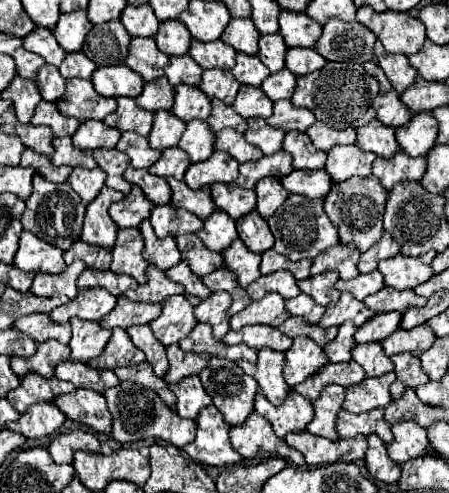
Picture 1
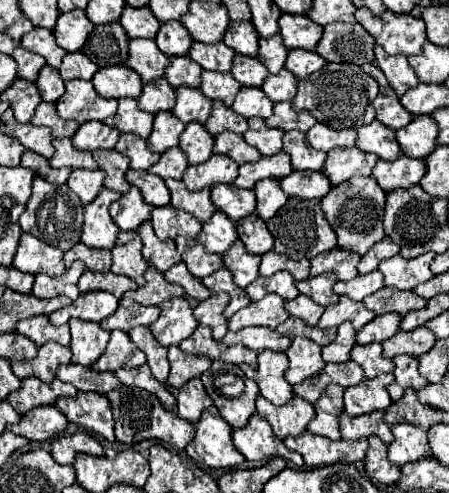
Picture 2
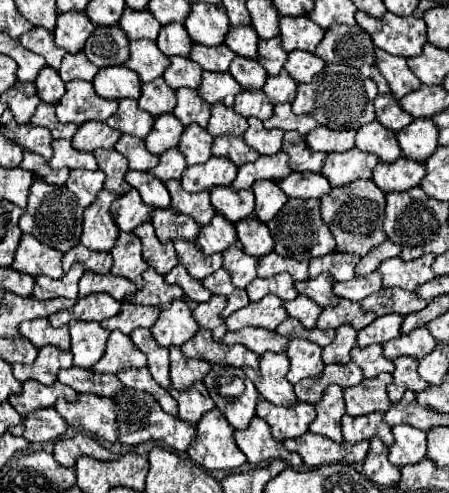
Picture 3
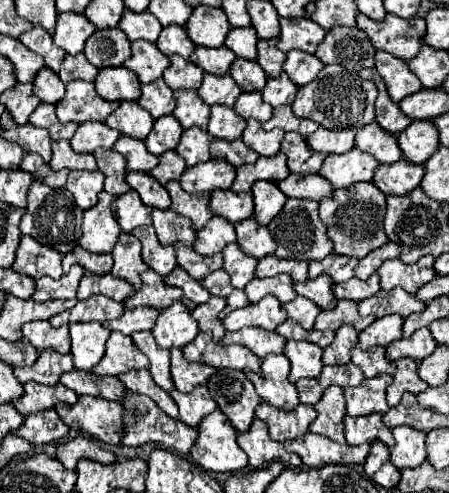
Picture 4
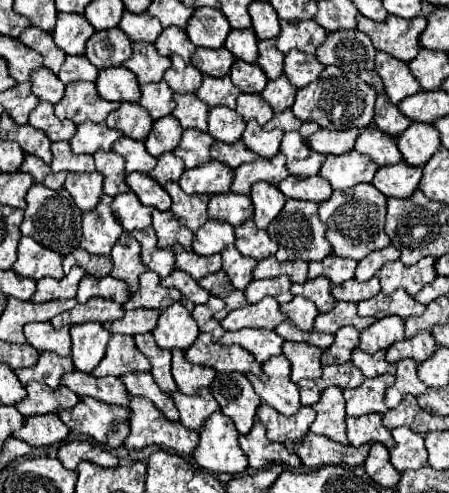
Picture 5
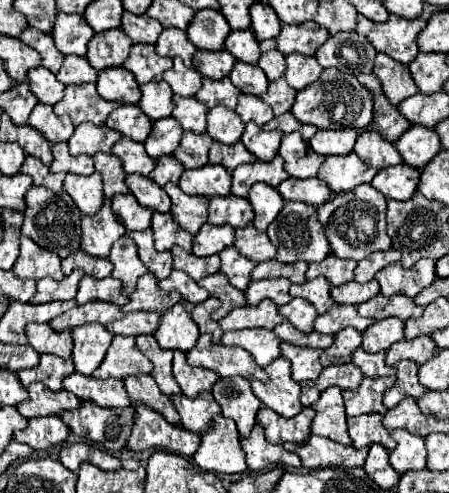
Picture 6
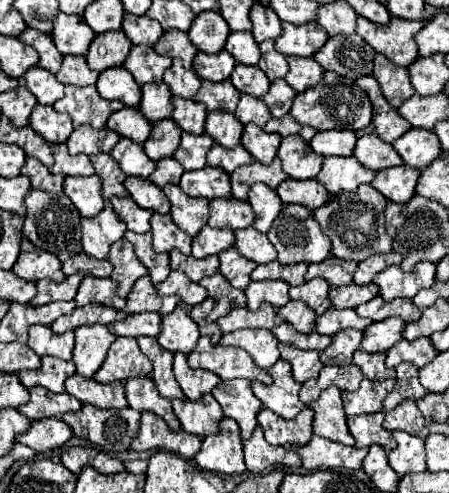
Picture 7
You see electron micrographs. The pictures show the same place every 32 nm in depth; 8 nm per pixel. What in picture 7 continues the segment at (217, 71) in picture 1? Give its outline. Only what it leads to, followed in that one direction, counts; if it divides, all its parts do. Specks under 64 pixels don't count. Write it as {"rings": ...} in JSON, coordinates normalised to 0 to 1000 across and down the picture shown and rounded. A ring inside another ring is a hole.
{"rings":[[[494,162],[494,166],[450,166],[450,178],[432,195],[432,203],[459,211],[463,223],[499,219],[508,227],[521,227],[526,223],[530,199],[535,199],[535,187],[526,187],[526,178],[517,174],[512,162]]]}

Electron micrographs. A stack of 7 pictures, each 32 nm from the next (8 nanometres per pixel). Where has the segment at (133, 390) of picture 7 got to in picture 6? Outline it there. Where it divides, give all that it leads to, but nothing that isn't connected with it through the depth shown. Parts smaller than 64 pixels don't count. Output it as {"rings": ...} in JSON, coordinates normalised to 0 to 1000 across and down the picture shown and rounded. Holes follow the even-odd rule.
{"rings":[[[312,759],[312,763],[281,763],[276,767],[276,783],[285,791],[290,815],[294,819],[330,819],[334,828],[343,828],[347,836],[356,836],[379,860],[396,860],[396,836],[392,828],[383,828],[383,811],[374,803],[365,803],[352,787],[347,775],[339,771],[334,759]]]}

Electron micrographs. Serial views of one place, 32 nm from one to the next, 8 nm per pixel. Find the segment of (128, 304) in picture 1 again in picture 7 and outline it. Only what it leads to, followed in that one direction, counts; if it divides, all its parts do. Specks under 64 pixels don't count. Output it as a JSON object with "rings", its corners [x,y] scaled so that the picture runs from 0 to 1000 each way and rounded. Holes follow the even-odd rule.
{"rings":[[[316,633],[316,637],[285,637],[276,649],[254,653],[245,669],[258,682],[347,682],[356,673],[356,637],[347,633]]]}

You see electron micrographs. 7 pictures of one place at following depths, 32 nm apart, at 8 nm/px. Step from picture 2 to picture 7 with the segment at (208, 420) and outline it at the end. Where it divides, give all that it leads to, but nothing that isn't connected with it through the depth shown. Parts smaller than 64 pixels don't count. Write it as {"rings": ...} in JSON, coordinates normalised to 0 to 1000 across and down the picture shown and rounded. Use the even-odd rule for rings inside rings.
{"rings":[[[494,848],[490,876],[481,884],[450,888],[450,905],[432,925],[432,933],[450,953],[468,957],[490,957],[490,961],[548,957],[530,860],[517,856],[512,848]]]}

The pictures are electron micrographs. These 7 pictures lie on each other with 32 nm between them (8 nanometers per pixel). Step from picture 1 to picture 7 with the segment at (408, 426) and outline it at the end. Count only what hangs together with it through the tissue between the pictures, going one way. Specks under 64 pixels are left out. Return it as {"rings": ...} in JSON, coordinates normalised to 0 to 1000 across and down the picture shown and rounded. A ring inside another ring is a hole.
{"rings":[[[878,872],[873,884],[886,897],[886,905],[864,921],[869,945],[891,966],[913,961],[913,957],[944,957],[949,953],[944,892],[931,888],[931,884],[913,884],[900,872]]]}

